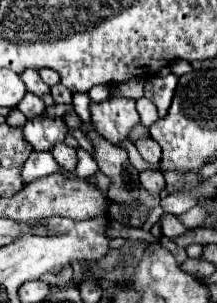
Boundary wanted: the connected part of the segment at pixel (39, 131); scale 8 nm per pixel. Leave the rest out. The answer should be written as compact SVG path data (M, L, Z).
M37 116L27 120L23 126L23 136L35 150L51 150L55 144L63 142L67 136L67 124L63 118Z

